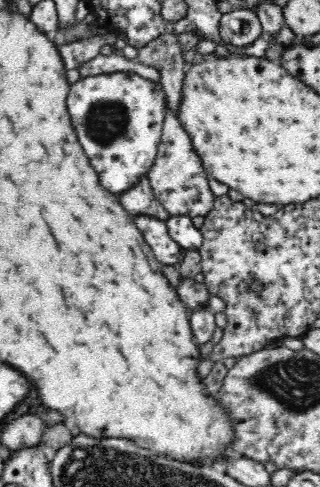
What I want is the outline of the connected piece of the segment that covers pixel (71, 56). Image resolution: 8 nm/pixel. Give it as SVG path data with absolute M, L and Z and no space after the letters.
M119 28L117 32L113 30L104 36L90 36L68 44L56 46L56 50L67 70L72 70L72 68L78 69L84 62L96 58L100 54L100 48L104 48L104 46L112 47L116 44L116 40L120 38L120 34L124 32L123 28Z

